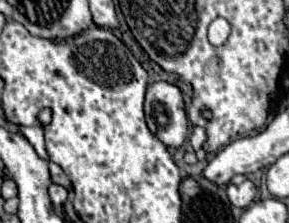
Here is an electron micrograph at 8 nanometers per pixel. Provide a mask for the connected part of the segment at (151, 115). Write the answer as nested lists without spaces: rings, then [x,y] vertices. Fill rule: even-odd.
[[[156,81],[146,91],[144,113],[148,129],[166,145],[180,147],[188,133],[182,93],[176,85]]]

